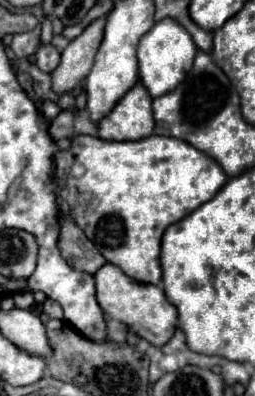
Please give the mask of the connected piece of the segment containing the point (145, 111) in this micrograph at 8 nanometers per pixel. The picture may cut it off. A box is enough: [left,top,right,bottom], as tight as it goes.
[99,82,155,142]

